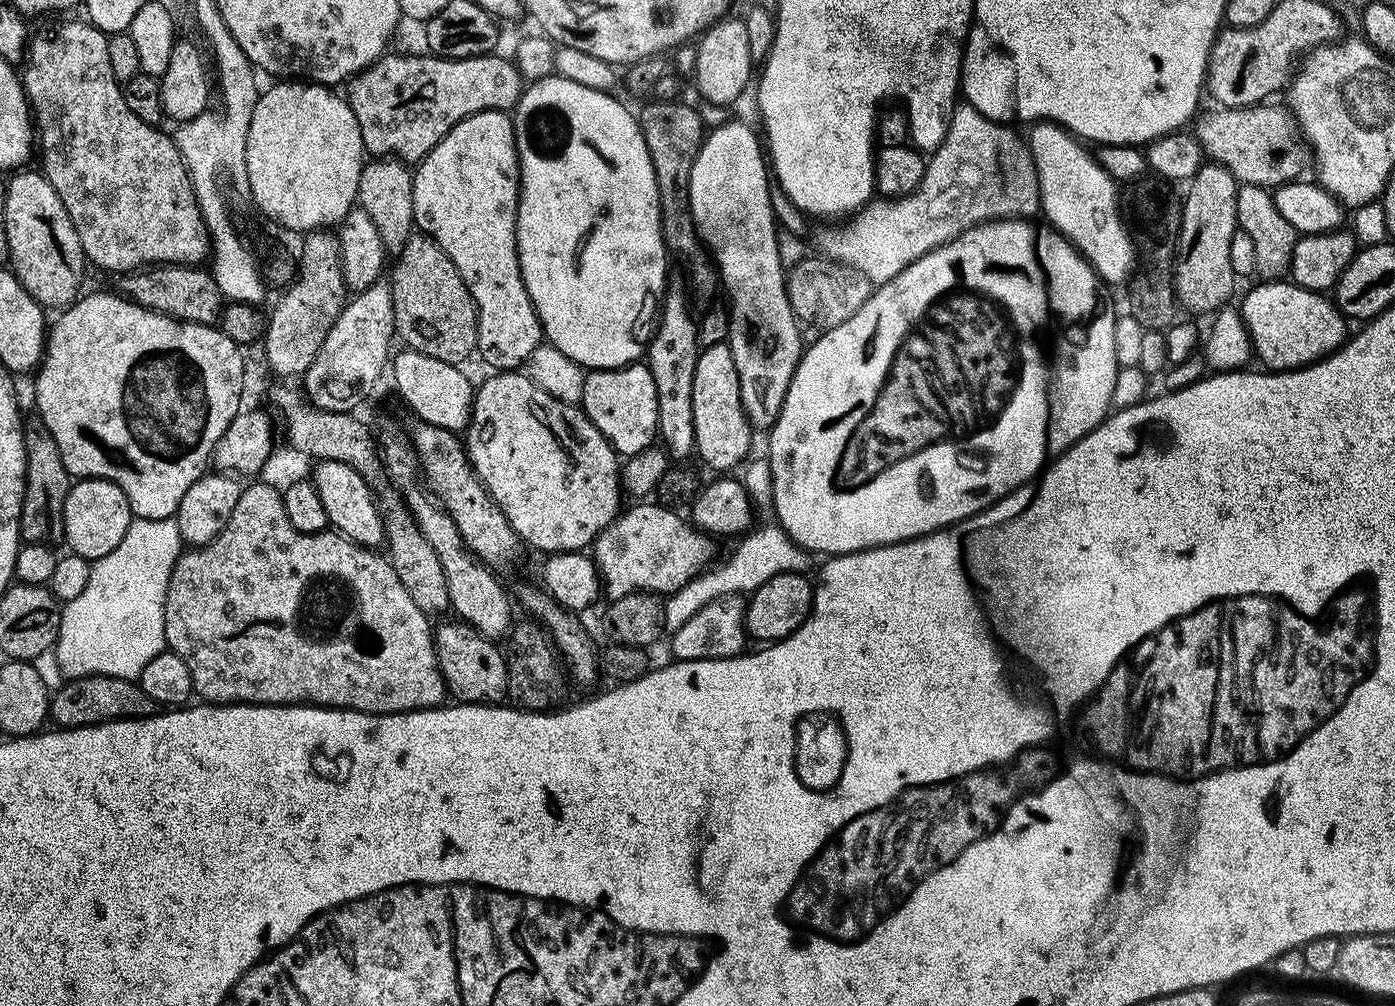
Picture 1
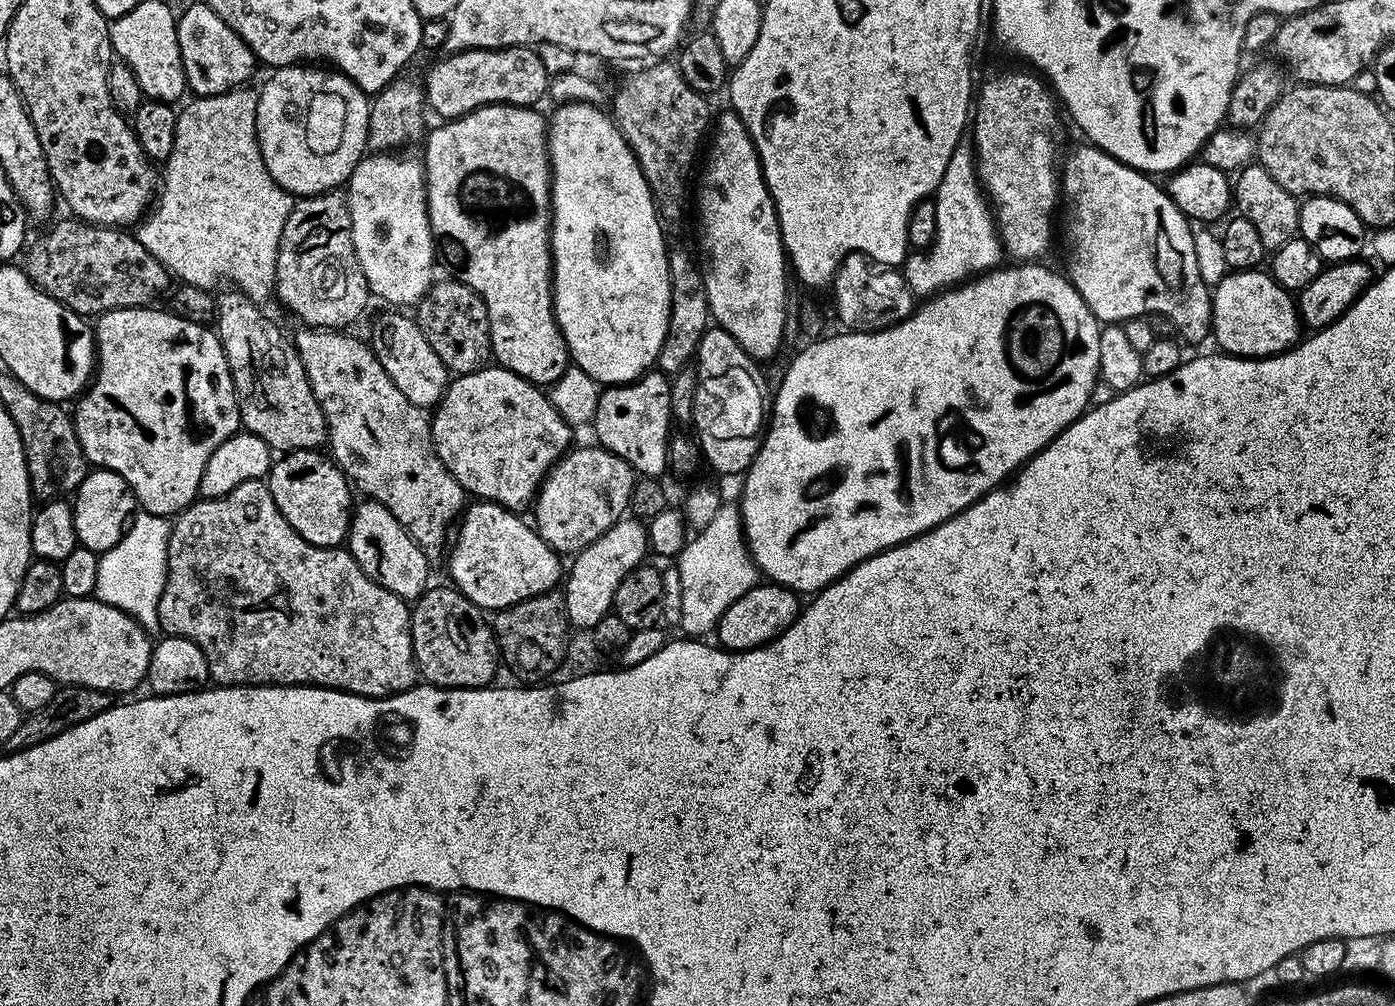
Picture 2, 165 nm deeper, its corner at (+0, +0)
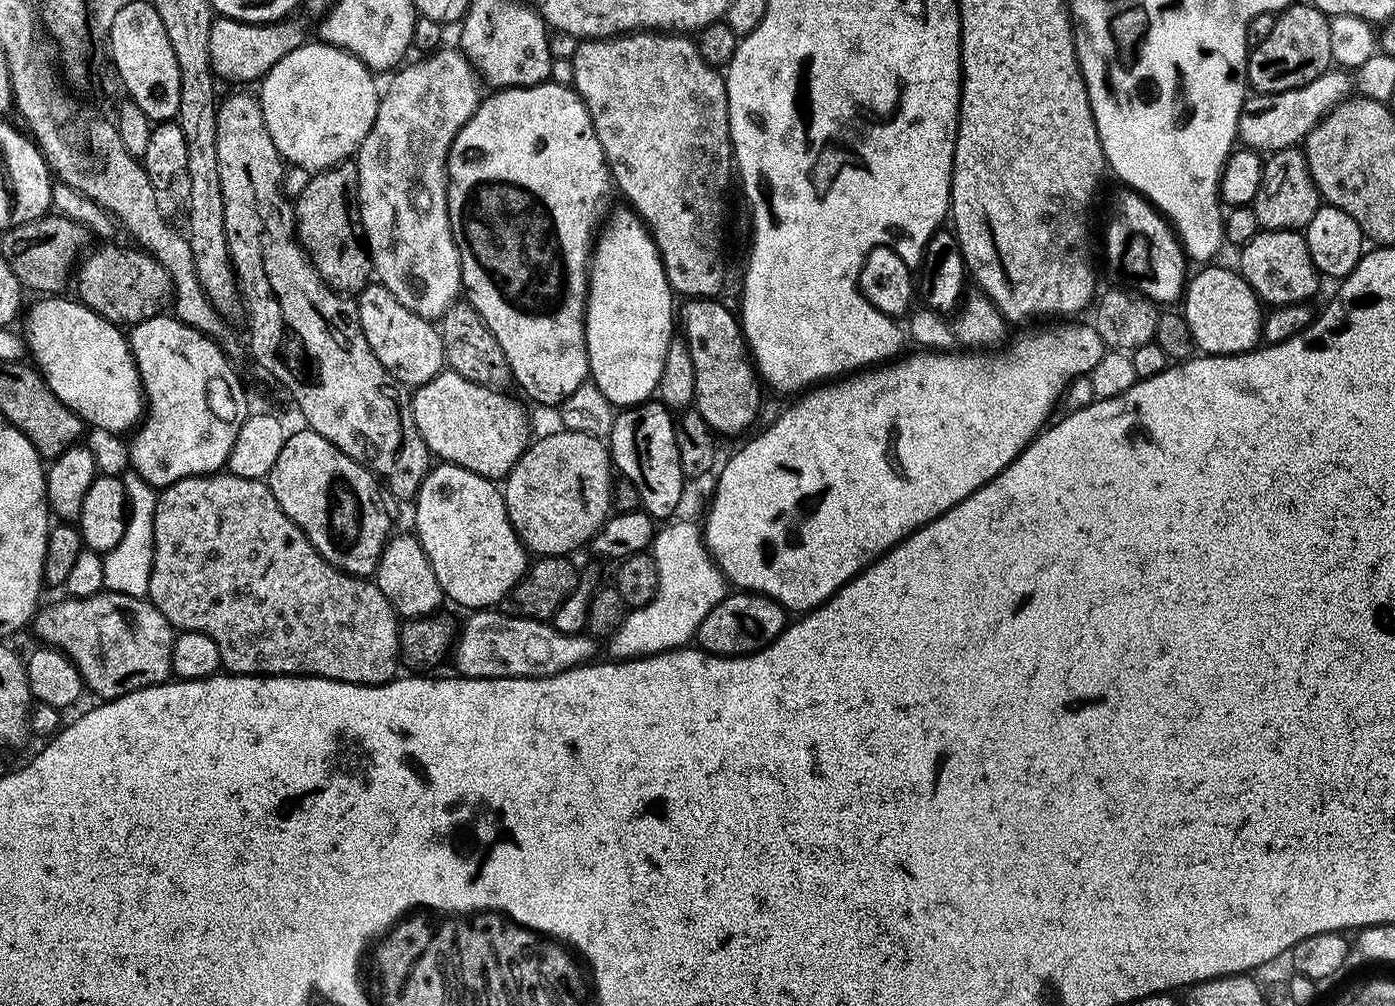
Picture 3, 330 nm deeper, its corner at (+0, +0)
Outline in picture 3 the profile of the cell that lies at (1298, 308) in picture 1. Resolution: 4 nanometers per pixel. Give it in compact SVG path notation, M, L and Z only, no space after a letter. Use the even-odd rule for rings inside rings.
M1204 266L1200 273L1197 274L1196 277L1194 275L1187 281L1185 290L1183 292L1182 297L1182 311L1184 313L1184 317L1186 318L1186 322L1190 326L1190 334L1194 338L1194 342L1196 343L1197 349L1201 353L1210 355L1210 356L1234 356L1241 352L1250 352L1253 351L1261 343L1262 340L1262 311L1260 312L1260 308L1262 309L1262 301L1259 296L1256 295L1255 292L1252 291L1250 285L1246 283L1243 276L1240 275L1239 271L1233 270L1232 272L1228 268L1212 268L1216 266Z

